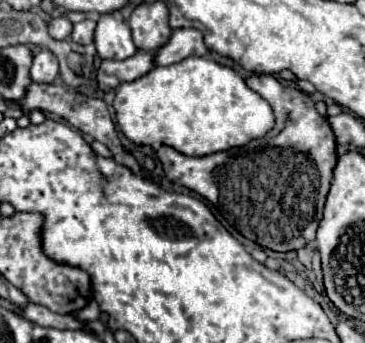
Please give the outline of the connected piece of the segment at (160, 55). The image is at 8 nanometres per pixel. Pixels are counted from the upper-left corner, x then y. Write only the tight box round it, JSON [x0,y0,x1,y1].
[156,28,208,66]

